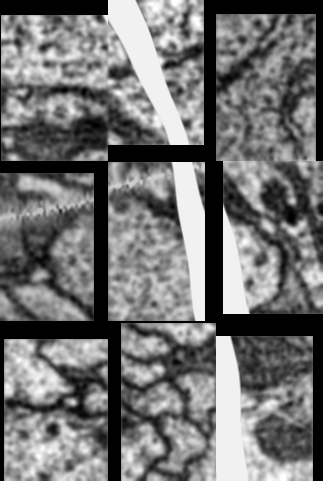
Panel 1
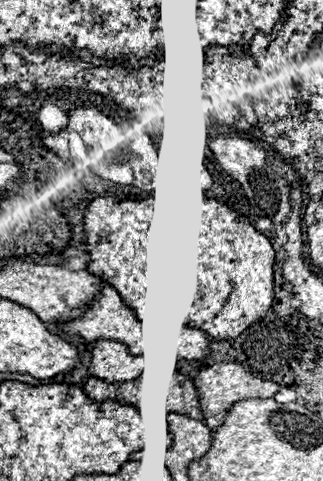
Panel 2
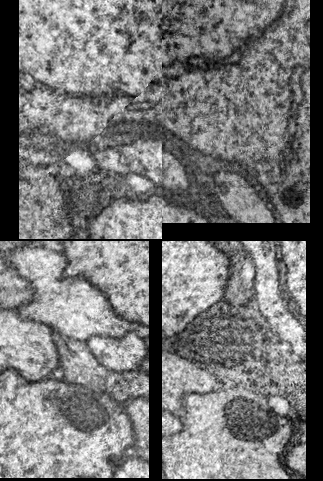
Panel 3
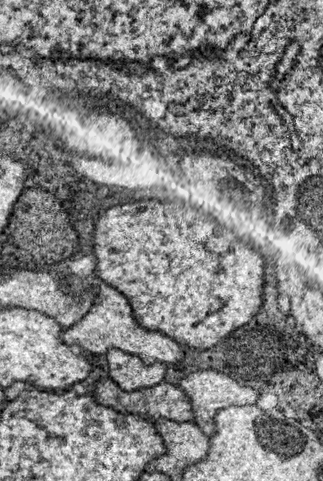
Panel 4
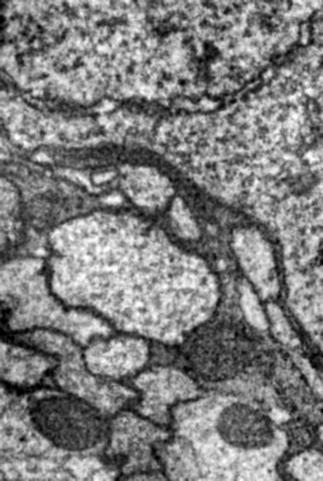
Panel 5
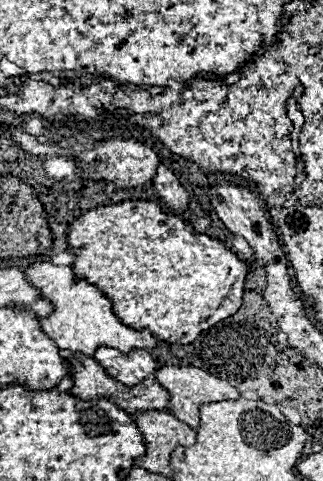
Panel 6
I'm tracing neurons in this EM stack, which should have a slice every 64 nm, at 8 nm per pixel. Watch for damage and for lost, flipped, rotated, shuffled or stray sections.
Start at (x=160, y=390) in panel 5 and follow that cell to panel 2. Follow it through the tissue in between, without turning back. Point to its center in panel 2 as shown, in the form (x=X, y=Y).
(x=222, y=385)

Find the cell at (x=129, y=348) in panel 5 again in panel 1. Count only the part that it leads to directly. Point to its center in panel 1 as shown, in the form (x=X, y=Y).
(x=140, y=375)

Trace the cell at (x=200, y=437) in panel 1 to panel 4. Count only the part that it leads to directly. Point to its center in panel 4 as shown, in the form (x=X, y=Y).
(x=186, y=444)

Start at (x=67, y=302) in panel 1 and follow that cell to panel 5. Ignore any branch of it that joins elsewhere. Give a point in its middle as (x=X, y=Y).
(x=18, y=283)

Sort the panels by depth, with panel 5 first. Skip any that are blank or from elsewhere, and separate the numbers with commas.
5, 3, 6, 1, 4, 2

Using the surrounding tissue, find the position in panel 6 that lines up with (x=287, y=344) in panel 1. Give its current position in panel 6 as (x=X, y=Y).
(x=270, y=335)

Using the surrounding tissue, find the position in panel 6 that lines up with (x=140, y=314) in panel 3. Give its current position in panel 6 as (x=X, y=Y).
(x=144, y=325)

